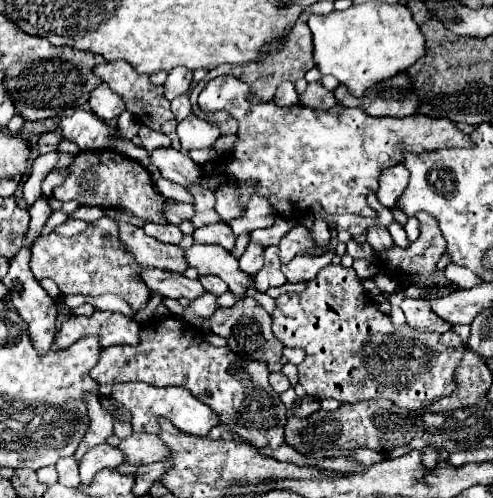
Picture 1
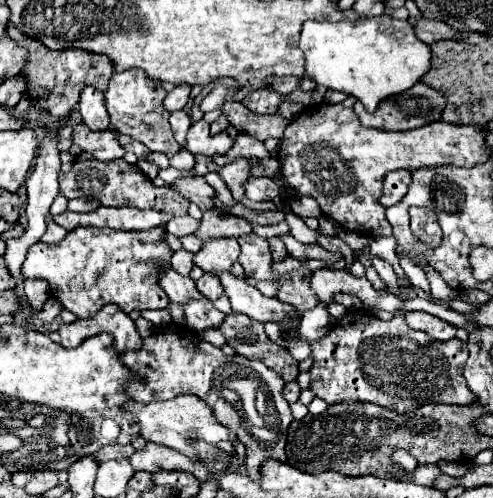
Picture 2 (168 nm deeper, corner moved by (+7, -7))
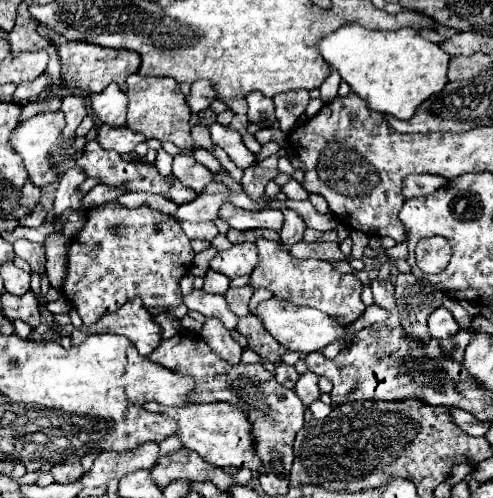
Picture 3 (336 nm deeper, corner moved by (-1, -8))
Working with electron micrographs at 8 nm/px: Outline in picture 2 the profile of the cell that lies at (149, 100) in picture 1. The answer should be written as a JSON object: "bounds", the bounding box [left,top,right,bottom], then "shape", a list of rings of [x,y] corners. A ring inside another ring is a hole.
{"bounds":[104,69,180,157],"shape":[[[128,69],[128,71],[112,75],[104,97],[106,97],[106,109],[110,113],[110,123],[118,133],[124,133],[124,135],[144,143],[150,151],[160,151],[168,157],[174,157],[180,151],[180,145],[176,143],[174,133],[168,123],[170,113],[162,105],[166,91],[160,81],[150,79],[140,69]]]}

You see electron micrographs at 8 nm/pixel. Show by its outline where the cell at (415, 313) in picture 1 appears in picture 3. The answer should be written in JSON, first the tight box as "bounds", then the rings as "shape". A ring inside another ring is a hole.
{"bounds":[428,306,460,340],"shape":[[[440,306],[428,316],[428,330],[430,330],[432,336],[446,340],[446,338],[452,338],[460,330],[460,326],[454,320],[454,316],[446,308]]]}

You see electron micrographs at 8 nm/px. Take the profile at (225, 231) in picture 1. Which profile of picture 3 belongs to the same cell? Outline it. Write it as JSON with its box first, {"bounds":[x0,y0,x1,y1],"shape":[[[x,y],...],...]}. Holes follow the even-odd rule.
{"bounds":[210,242,258,278],"shape":[[[240,242],[228,250],[218,252],[210,260],[210,268],[220,274],[226,274],[228,278],[236,278],[236,276],[250,274],[254,270],[256,262],[258,262],[256,246],[250,242]]]}

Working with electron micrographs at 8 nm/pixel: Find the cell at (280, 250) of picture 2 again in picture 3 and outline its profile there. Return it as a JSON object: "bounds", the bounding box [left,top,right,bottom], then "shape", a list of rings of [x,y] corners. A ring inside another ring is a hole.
{"bounds":[280,208,306,248],"shape":[[[286,208],[282,212],[284,212],[284,228],[280,232],[280,244],[284,244],[284,246],[290,248],[292,244],[296,244],[296,242],[302,240],[306,224],[304,224],[304,220],[296,212],[286,210]]]}

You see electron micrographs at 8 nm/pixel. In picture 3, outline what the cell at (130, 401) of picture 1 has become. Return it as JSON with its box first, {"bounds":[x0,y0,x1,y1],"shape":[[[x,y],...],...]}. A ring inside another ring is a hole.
{"bounds":[146,402,262,472],"shape":[[[214,402],[214,404],[184,404],[184,406],[160,406],[160,404],[146,404],[150,412],[160,412],[166,416],[176,418],[178,422],[178,436],[184,448],[194,450],[202,456],[204,462],[216,464],[220,468],[230,468],[230,466],[246,466],[252,472],[260,472],[262,464],[260,458],[254,454],[254,444],[250,436],[250,422],[246,414],[242,414],[234,404],[228,402]],[[180,412],[180,418],[178,418]]]}

